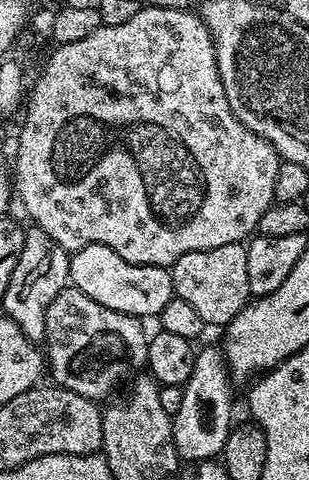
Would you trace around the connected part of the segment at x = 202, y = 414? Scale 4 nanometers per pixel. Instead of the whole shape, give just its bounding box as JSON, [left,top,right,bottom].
[172,347,233,462]

